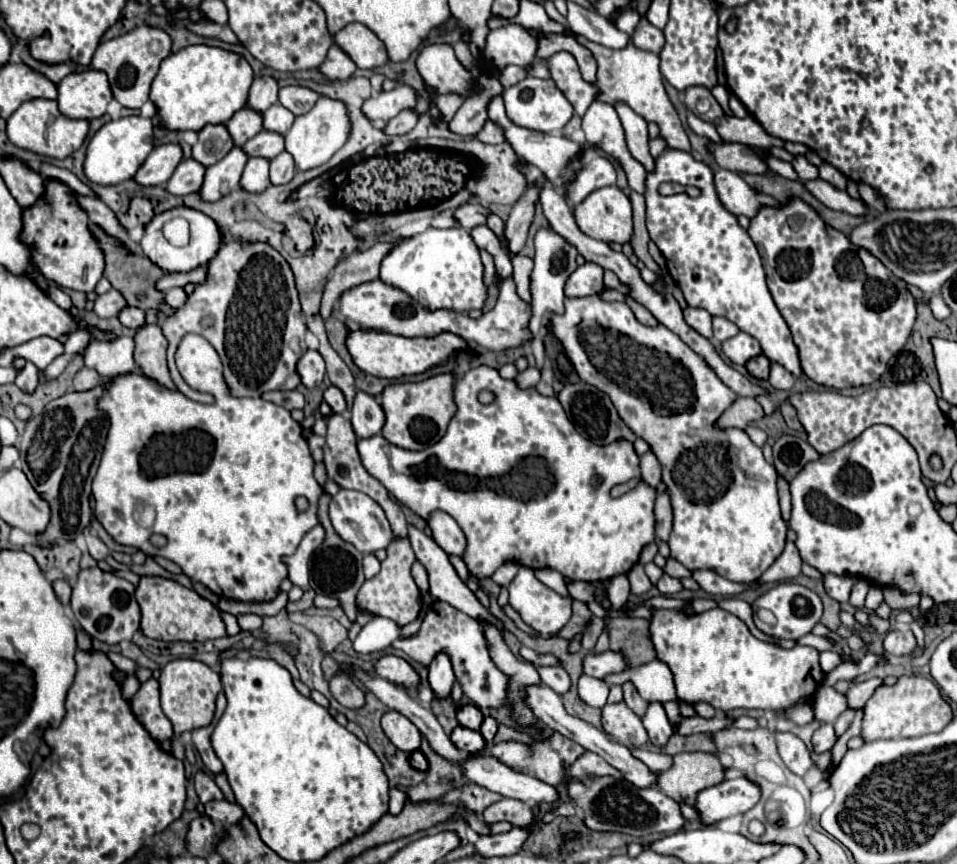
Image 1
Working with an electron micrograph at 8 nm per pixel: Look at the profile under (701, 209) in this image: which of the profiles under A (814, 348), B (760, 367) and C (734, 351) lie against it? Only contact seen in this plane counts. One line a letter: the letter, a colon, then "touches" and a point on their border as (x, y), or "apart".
A: touches (774, 300)
B: touches (766, 357)
C: touches (753, 337)

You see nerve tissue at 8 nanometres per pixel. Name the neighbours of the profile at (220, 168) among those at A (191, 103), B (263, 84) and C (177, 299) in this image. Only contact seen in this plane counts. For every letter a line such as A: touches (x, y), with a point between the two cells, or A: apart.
A: apart
B: apart
C: apart

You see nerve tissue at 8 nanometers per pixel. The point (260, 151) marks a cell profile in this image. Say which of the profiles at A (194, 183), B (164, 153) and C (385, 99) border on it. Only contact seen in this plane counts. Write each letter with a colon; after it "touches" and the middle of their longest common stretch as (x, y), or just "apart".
A: apart
B: apart
C: apart

